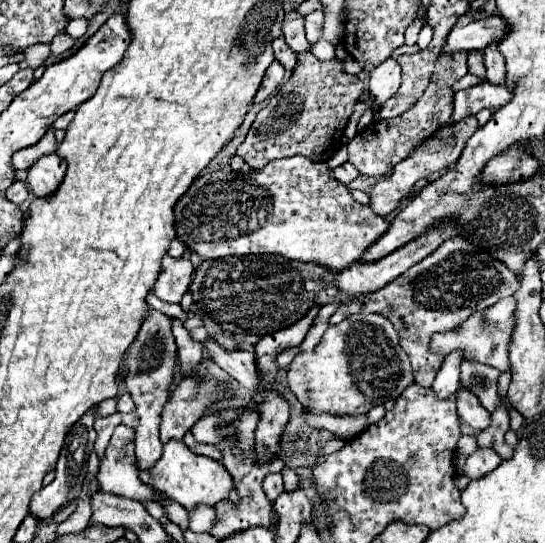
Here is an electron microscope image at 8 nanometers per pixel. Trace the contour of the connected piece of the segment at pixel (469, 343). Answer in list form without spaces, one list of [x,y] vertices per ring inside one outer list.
[[[511,296],[499,300],[491,308],[483,310],[477,318],[465,320],[457,332],[451,330],[451,334],[435,334],[433,342],[431,342],[431,350],[439,352],[441,356],[447,356],[451,350],[461,348],[465,352],[465,358],[477,360],[481,364],[489,364],[489,366],[497,368],[499,372],[509,370],[509,352],[507,352],[509,322],[513,322],[513,298]]]

